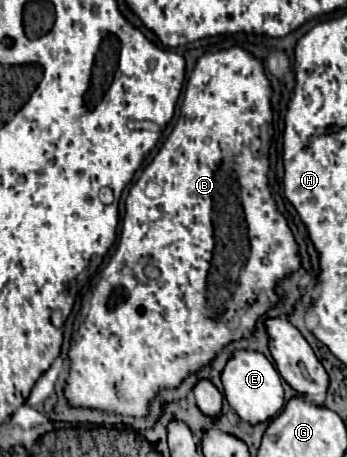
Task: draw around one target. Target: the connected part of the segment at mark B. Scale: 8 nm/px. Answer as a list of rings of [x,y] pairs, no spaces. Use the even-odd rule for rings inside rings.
[[[232,46],[226,50],[206,52],[198,58],[186,84],[184,100],[180,106],[180,118],[176,126],[172,128],[170,136],[160,146],[158,154],[142,170],[140,178],[132,184],[128,198],[124,202],[126,214],[122,218],[122,232],[120,232],[118,246],[114,254],[110,256],[110,262],[98,272],[98,278],[94,278],[90,292],[82,298],[82,310],[78,310],[74,318],[74,334],[72,334],[72,342],[68,350],[70,374],[64,386],[64,396],[70,406],[94,408],[98,412],[116,412],[122,416],[146,416],[150,412],[150,402],[156,394],[160,394],[162,390],[178,388],[190,374],[198,372],[202,366],[212,364],[224,346],[228,346],[234,340],[246,338],[246,334],[252,336],[256,332],[258,318],[262,318],[268,310],[278,306],[280,296],[276,294],[276,288],[280,286],[282,280],[286,280],[294,270],[300,268],[300,254],[298,254],[298,244],[294,240],[294,234],[288,228],[288,220],[282,214],[278,214],[276,202],[272,198],[270,182],[268,182],[268,170],[270,170],[268,148],[274,136],[270,98],[272,98],[272,86],[264,74],[264,64],[248,50],[240,46]],[[146,264],[158,264],[158,268],[162,270],[156,280],[148,280],[144,276]]]

